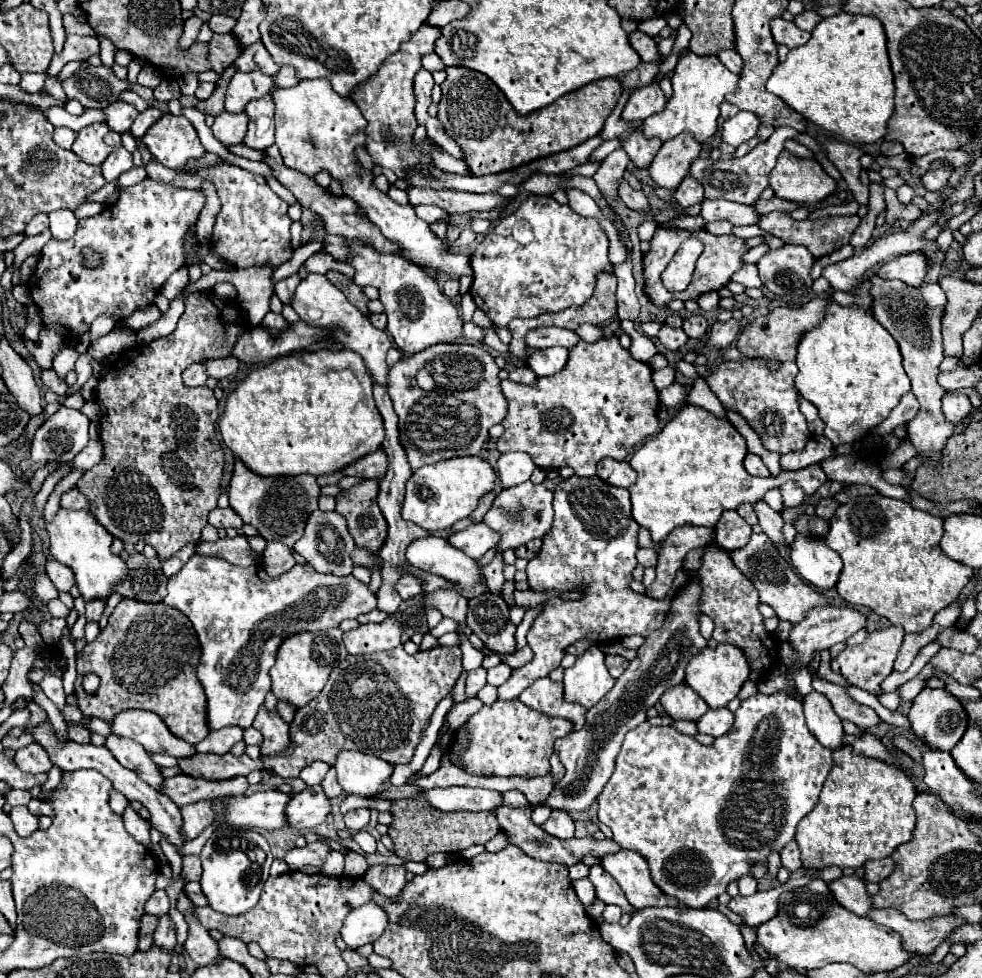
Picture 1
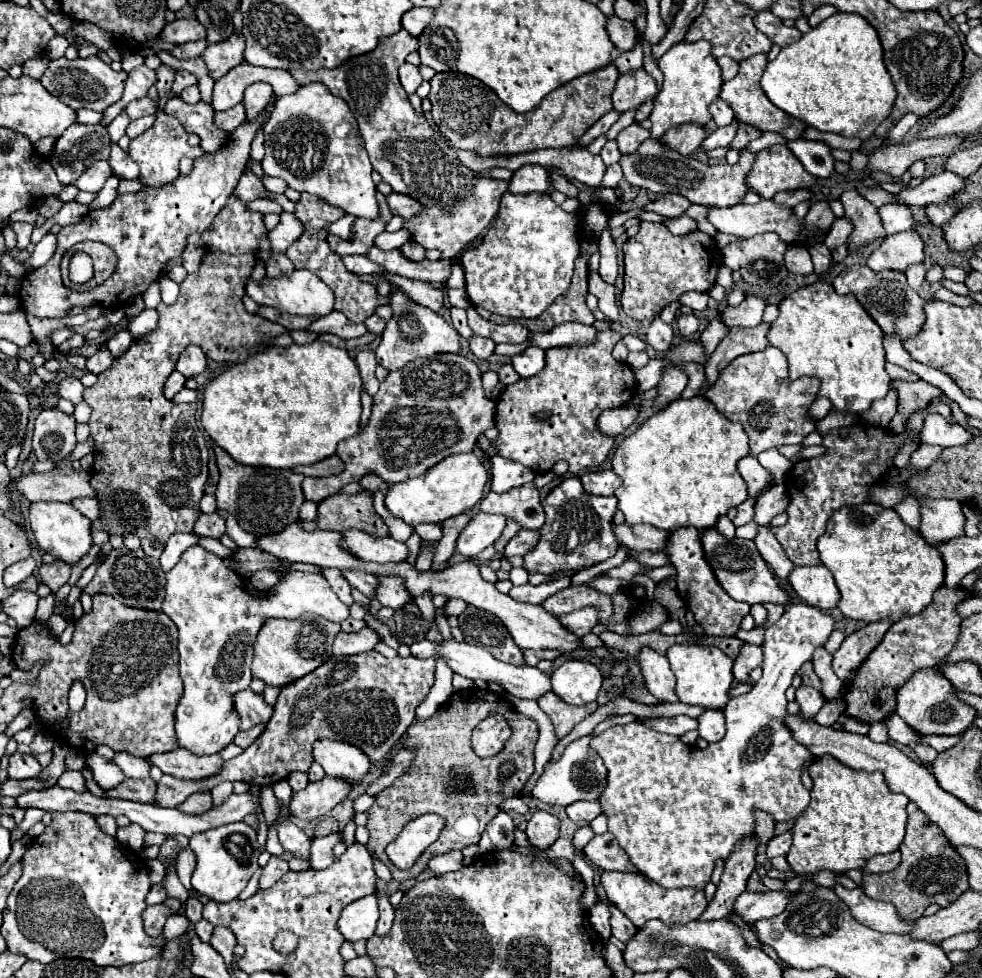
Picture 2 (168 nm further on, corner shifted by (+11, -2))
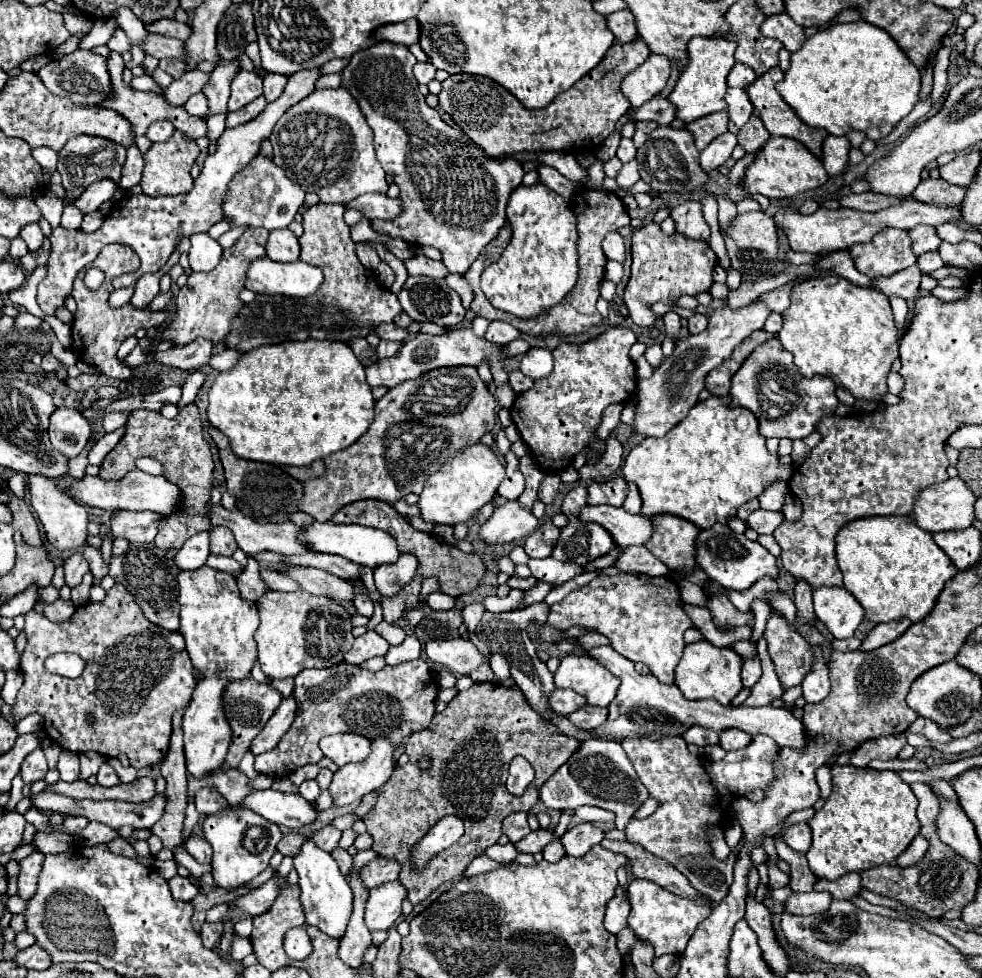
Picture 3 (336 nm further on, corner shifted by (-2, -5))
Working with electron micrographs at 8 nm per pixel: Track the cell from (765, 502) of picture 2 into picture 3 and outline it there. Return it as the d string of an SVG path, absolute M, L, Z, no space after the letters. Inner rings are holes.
M757 509L749 515L747 525L751 529L755 529L757 533L773 533L781 523L785 521L781 511L765 511L765 509Z

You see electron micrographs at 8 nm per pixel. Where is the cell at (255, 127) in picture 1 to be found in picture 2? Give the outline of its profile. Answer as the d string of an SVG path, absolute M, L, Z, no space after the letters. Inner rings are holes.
M256 82L244 92L244 104L246 104L248 120L254 120L258 116L258 112L264 110L264 104L268 104L272 94L274 94L272 86L264 84L264 82Z

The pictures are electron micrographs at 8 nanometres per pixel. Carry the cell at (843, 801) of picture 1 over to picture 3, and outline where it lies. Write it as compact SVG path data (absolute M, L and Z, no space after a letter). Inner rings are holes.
M833 765L831 775L833 791L823 809L809 819L813 831L813 843L807 851L809 869L821 879L835 881L851 871L895 865L895 857L919 833L915 817L917 797L911 787L895 771L875 771L869 767Z

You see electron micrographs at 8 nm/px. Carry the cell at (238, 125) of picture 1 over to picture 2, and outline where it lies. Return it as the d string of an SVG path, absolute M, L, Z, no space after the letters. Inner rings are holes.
M244 102L236 104L236 108L224 110L224 112L214 112L214 124L224 130L224 132L232 132L234 128L238 128L242 122L246 120L246 110L244 110Z

